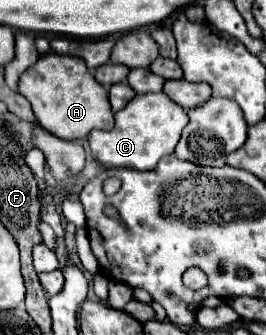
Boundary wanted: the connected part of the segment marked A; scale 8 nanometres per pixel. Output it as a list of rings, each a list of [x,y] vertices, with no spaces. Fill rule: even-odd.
[[[48,52],[20,76],[18,92],[32,104],[36,122],[62,140],[86,138],[90,130],[112,130],[114,114],[108,102],[108,90],[94,80],[82,58],[58,56]]]

